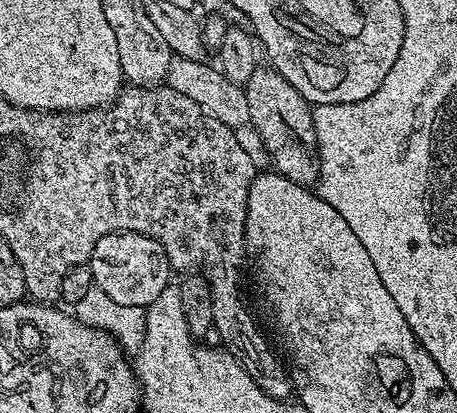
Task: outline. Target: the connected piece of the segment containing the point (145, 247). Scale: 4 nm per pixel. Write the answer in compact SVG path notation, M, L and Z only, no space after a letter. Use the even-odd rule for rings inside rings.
M116 232L100 238L92 251L89 266L94 279L93 287L104 290L108 298L124 306L141 309L161 296L172 277L170 263L158 239L139 232ZM118 280L122 280L122 284Z

